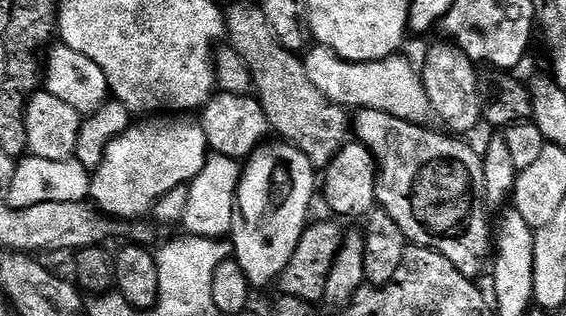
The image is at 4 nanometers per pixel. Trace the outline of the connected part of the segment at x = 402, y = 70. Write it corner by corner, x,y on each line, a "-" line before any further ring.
313,44
304,51
303,61
307,76
311,76
311,84
315,84
315,88
336,106
382,110
396,118
421,124
431,114
427,92
418,67
401,57
384,58
382,62
348,62
325,46

